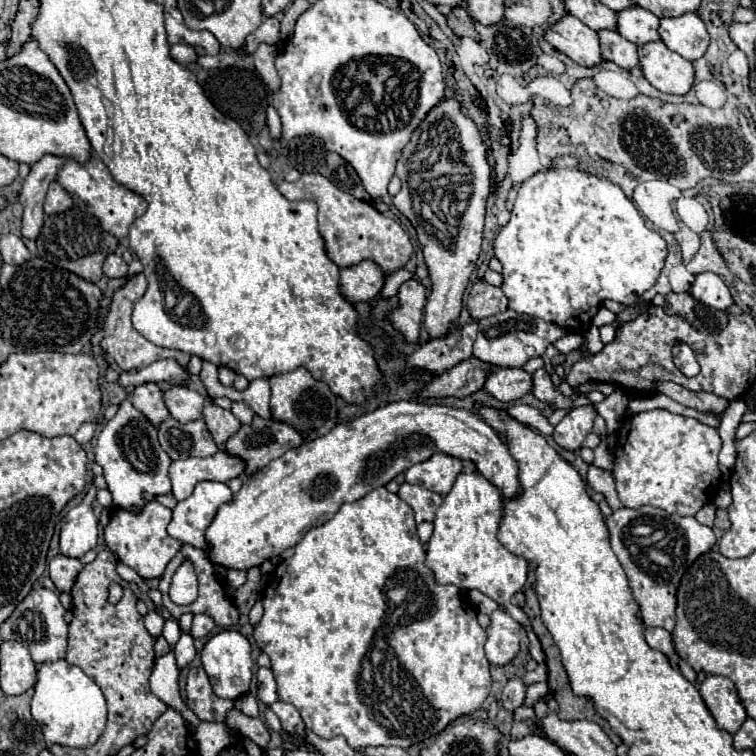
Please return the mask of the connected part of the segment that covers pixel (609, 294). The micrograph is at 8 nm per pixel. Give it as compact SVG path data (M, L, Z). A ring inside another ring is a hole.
M562 156L554 160L550 170L536 172L522 182L510 222L494 240L494 254L504 266L502 290L508 298L510 310L538 316L562 328L574 326L566 330L584 334L604 300L636 304L638 298L656 284L666 260L666 242L656 230L646 226L646 220L620 186L578 170L576 158Z

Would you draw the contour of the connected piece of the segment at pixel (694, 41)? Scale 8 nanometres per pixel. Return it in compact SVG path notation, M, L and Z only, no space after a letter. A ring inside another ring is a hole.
M686 12L676 18L660 18L660 40L672 50L678 52L686 60L696 60L704 56L710 36L706 32L704 22L696 12Z

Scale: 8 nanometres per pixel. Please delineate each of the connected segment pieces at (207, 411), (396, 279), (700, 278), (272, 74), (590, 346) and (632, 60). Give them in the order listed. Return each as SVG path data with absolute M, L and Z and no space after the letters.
M216 404L204 406L204 422L218 446L222 446L240 428L240 422L236 420L236 416L230 410L224 410Z
M396 270L390 278L386 278L386 284L384 284L384 288L382 288L382 296L386 296L386 298L390 298L390 296L394 296L394 294L398 294L398 288L400 288L400 284L402 282L406 282L406 280L410 280L412 278L412 274L408 272L408 270Z
M712 272L696 274L696 280L692 282L688 292L698 302L702 302L710 308L716 308L716 310L726 310L730 304L734 304L724 280L720 280L720 276L712 274Z
M260 44L252 56L254 56L256 70L258 70L258 74L262 76L264 84L266 84L272 92L278 92L278 90L280 90L280 76L278 76L276 68L274 68L276 48L274 48L274 46L268 46L268 44Z
M590 328L586 334L584 334L584 346L590 354L596 354L602 350L602 340L600 340L600 334L598 334L598 328Z
M600 30L600 52L604 60L612 60L624 70L632 70L638 66L638 52L636 46L624 40L616 30Z

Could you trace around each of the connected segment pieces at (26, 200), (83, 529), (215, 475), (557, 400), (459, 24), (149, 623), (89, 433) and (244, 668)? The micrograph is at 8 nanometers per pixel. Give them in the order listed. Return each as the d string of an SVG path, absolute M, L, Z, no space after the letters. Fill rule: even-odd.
M46 154L36 164L30 166L30 174L26 176L20 196L18 196L18 202L24 206L22 234L30 240L36 240L36 236L42 228L44 196L48 192L48 184L56 178L56 174L64 162L66 162L64 156Z
M92 482L84 502L66 512L60 530L60 552L64 556L82 558L88 550L96 548L98 518L92 512L94 498L96 498L96 486Z
M218 450L214 456L208 458L176 460L170 464L172 496L176 500L184 500L192 494L194 486L202 480L230 482L240 474L244 474L244 462L228 456L224 450Z
M540 368L540 370L536 370L534 372L534 388L532 388L532 394L540 400L540 402L546 402L546 404L550 404L552 408L572 408L572 402L574 402L574 398L568 398L568 396L564 396L554 384L552 384L552 378L550 378L550 374L544 370L544 368Z
M462 6L452 8L450 14L446 14L446 20L448 20L448 26L454 30L454 34L478 40L478 34L474 30L474 22L472 22L472 18L468 16L468 12Z
M150 610L146 616L144 616L144 624L146 624L146 630L158 638L162 634L162 624L164 624L164 618L156 612L156 610Z
M87 422L79 428L73 437L80 445L83 445L93 438L94 433L95 425L93 425L92 422Z
M222 630L220 634L212 636L204 650L202 650L202 666L214 686L216 696L220 698L228 698L228 700L236 700L242 694L248 692L248 684L252 678L252 654L250 654L250 642L236 630ZM232 676L240 676L244 680L244 684L236 686L232 684Z

